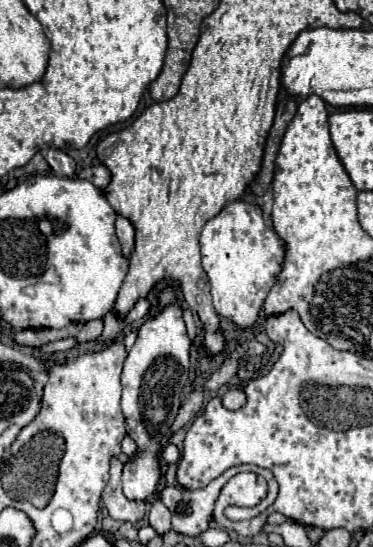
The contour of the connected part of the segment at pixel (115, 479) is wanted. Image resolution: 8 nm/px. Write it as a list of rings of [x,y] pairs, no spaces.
[[[112,458],[110,480],[102,492],[102,502],[114,520],[138,522],[144,516],[144,502],[132,502],[122,494],[122,468],[124,464],[118,458]]]

